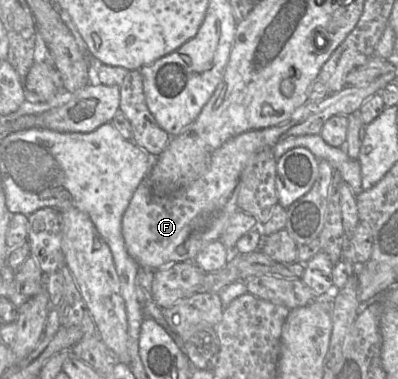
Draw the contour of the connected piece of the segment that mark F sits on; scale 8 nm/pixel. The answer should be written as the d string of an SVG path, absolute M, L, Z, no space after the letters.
M379 77L367 86L345 86L321 101L308 101L283 123L236 135L210 154L206 172L200 178L167 196L154 197L148 178L143 179L122 217L122 235L128 254L140 268L151 270L172 263L194 261L205 246L219 240L229 219L239 210L237 198L240 177L253 156L263 149L273 148L279 141L290 136L320 134L329 118L334 115L350 115L381 90Z

